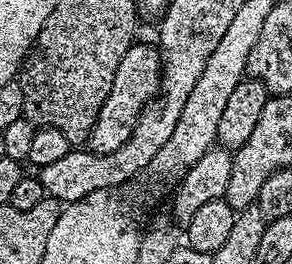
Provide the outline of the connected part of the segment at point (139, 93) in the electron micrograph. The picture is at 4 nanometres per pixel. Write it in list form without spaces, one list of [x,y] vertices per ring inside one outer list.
[[[134,46],[119,60],[119,68],[115,72],[115,84],[111,84],[111,92],[107,100],[103,100],[103,108],[99,108],[99,116],[95,128],[89,134],[88,149],[95,154],[115,152],[130,136],[135,128],[142,110],[156,99],[161,89],[161,72],[163,58],[158,47]]]

